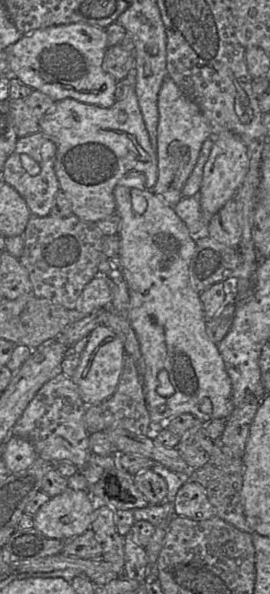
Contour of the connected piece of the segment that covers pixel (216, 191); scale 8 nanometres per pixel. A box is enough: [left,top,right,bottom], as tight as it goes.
[198,131,249,222]

